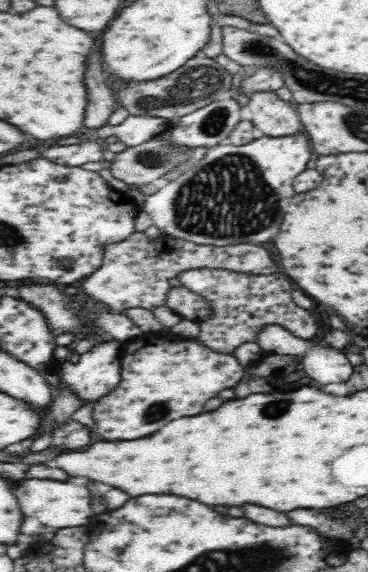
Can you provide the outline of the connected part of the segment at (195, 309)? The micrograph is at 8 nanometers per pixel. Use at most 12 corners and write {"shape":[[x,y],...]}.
{"shape":[[184,285],[170,286],[168,308],[184,319],[202,321],[211,310],[203,296]]}

